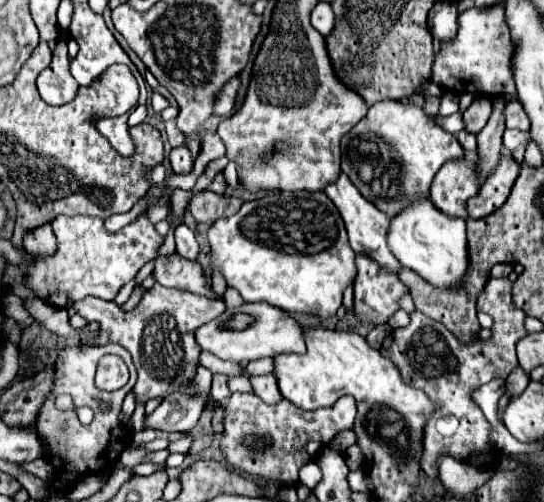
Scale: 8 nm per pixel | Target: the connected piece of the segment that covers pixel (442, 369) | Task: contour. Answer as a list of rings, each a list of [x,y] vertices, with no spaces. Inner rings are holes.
[[[490,278],[477,301],[477,310],[488,313],[494,319],[490,339],[478,337],[468,343],[462,343],[452,331],[446,329],[446,325],[426,317],[420,311],[414,311],[410,315],[410,323],[406,327],[394,329],[384,339],[380,349],[380,353],[398,367],[402,379],[410,387],[424,391],[434,403],[434,413],[430,415],[424,427],[422,457],[420,457],[422,461],[420,467],[430,479],[438,477],[438,471],[434,465],[440,455],[450,455],[458,461],[466,461],[472,451],[482,451],[490,455],[488,463],[492,463],[492,459],[496,457],[496,453],[490,449],[492,447],[488,437],[490,425],[484,419],[472,395],[482,385],[490,383],[496,375],[508,377],[512,367],[518,363],[516,351],[514,351],[516,341],[522,339],[528,331],[524,329],[526,313],[518,309],[512,301],[510,279]]]

